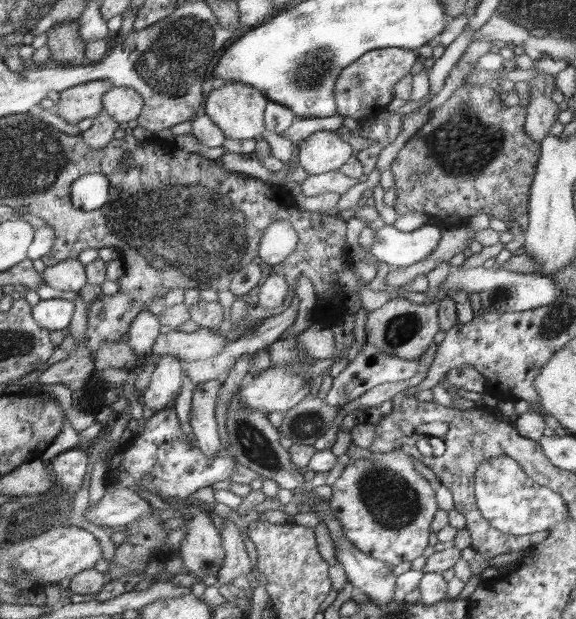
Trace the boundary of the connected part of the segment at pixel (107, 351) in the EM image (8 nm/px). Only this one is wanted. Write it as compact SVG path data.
M105 340L103 345L97 348L94 353L94 369L95 371L115 368L116 370L123 370L126 374L142 373L142 368L146 360L139 359L135 355L135 351L125 341L109 341Z

